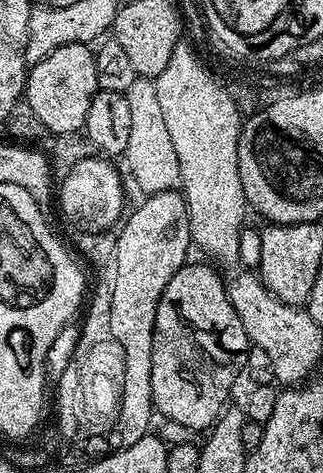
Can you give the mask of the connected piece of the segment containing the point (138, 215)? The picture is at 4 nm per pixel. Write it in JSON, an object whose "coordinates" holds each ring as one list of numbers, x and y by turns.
{"coordinates":[[180,190,160,191,142,200,137,211,128,212,127,218,116,232,120,270,113,306,113,331,129,352,129,367,118,419,107,435,110,443,108,446,114,451,127,449,135,445,135,441,150,434,152,427,149,426,153,423,153,415,155,416,151,393,151,349,155,313,159,297,163,297,163,289,167,289,167,281,171,281,171,277,175,277,175,273,190,258,189,210]]}

